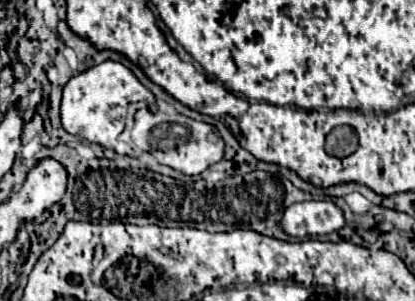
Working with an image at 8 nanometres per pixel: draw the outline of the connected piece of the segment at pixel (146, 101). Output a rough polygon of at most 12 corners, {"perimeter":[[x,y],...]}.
{"perimeter":[[114,61],[68,81],[70,135],[184,175],[224,157],[212,125],[170,117]]}

